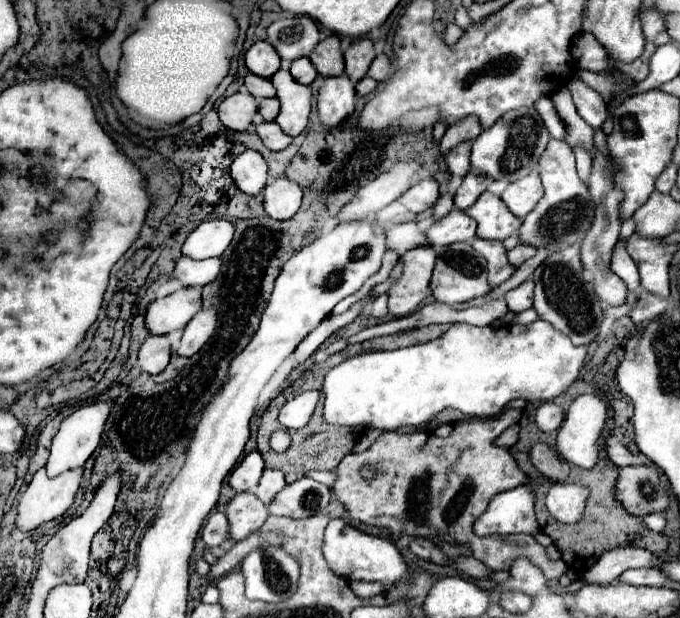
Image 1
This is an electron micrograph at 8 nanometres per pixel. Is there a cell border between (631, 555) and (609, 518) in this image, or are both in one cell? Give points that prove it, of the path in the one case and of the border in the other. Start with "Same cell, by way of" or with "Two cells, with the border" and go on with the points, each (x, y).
Two cells, with the border (581, 577), (583, 573), (590, 571), (590, 568), (605, 551), (626, 547), (630, 544)

